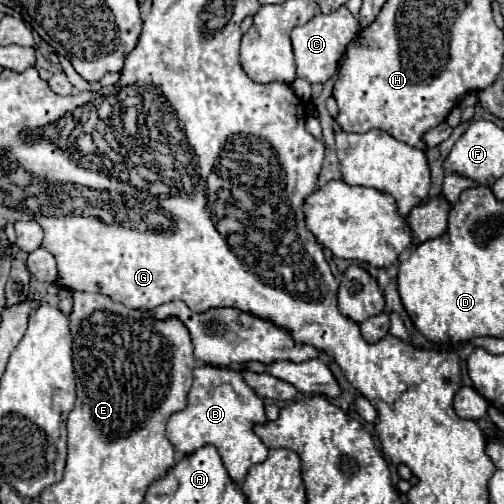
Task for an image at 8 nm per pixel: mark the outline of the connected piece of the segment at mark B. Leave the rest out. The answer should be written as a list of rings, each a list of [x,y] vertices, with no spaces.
[[[200,366],[194,368],[194,382],[188,392],[186,408],[172,414],[168,420],[166,438],[172,442],[176,452],[184,456],[208,444],[216,446],[232,482],[240,484],[246,478],[248,468],[266,460],[268,456],[268,448],[254,432],[256,422],[266,422],[264,402],[254,394],[252,388],[246,386],[242,374],[232,368]]]

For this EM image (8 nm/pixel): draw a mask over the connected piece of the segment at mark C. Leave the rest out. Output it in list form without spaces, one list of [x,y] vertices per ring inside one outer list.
[[[340,6],[336,12],[330,14],[320,12],[304,26],[296,26],[292,30],[292,48],[296,56],[298,78],[308,80],[310,84],[330,80],[338,70],[338,60],[342,58],[348,42],[354,38],[356,32],[358,32],[358,20],[346,6]]]

